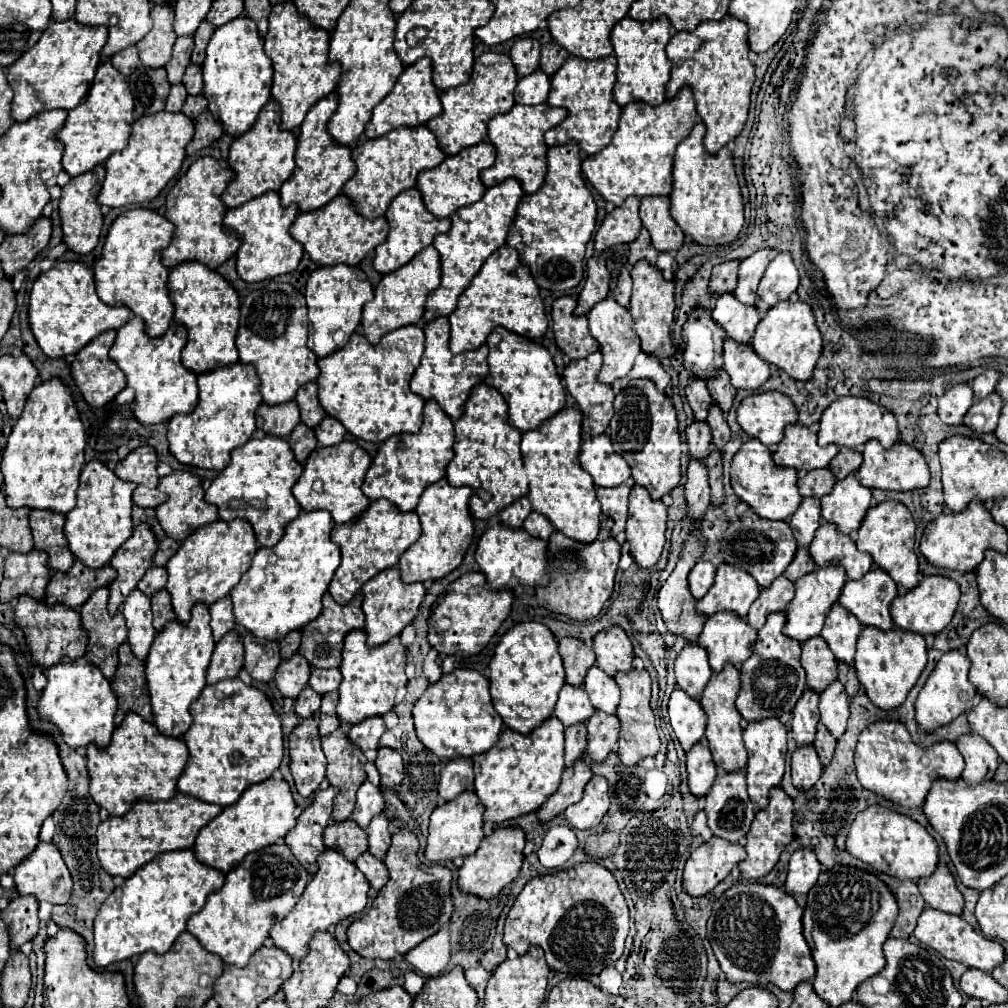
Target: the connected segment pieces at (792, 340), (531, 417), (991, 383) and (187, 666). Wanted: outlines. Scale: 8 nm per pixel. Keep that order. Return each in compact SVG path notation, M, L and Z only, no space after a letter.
M782 302L770 308L768 314L756 326L752 350L768 364L786 372L790 378L798 382L810 380L816 368L816 360L820 358L822 352L822 336L812 316L812 308L806 306L804 302L796 302L796 304Z
M496 328L488 336L486 344L490 348L490 374L486 378L486 384L496 388L504 396L508 404L508 422L514 428L518 428L520 432L534 430L542 426L544 420L550 420L564 408L566 392L562 380L556 372L550 352L542 344L524 340L522 336L508 332L506 328Z
M986 370L986 372L982 372L978 378L974 378L972 380L972 390L974 390L974 398L976 400L984 400L988 394L992 394L994 392L994 388L996 388L996 382L1000 380L1002 376L996 372L996 370Z
M196 604L192 608L192 618L188 624L180 624L178 620L168 622L164 632L156 634L150 654L146 658L146 682L148 694L152 702L154 722L164 736L182 738L184 732L192 724L190 704L200 696L206 686L206 668L210 664L210 656L214 650L212 630L210 630L210 612L208 606Z

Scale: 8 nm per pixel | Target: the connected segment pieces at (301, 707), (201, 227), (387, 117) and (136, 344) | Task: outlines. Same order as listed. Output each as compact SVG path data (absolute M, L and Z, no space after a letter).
M304 688L304 692L300 692L300 696L296 698L296 714L300 718L310 718L318 712L318 708L320 708L320 696L312 692L312 688Z
M206 156L198 158L184 176L178 178L178 182L172 186L172 190L166 196L166 218L176 226L174 238L170 246L162 252L162 264L168 268L174 268L188 260L198 260L210 270L216 270L220 264L224 264L228 258L232 258L240 246L240 240L234 232L224 232L224 206L220 204L220 196L226 190L226 186L234 180L234 174L228 170L222 170L218 160Z
M420 58L416 64L404 68L400 78L396 80L394 90L372 110L372 118L366 124L364 134L368 138L380 138L400 126L414 128L414 126L426 124L430 118L440 116L440 112L442 112L442 104L438 98L438 90L432 82L432 62L428 58Z
M130 316L130 320L118 330L114 348L110 350L110 358L118 364L118 368L126 376L126 386L134 390L134 418L144 424L160 424L170 420L174 414L188 414L194 410L198 402L198 384L196 376L188 372L182 362L180 354L186 346L186 328L172 324L164 338L148 340L144 336L144 324Z

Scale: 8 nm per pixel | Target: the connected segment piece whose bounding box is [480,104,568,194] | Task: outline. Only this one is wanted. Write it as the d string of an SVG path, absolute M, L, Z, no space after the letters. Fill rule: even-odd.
M516 104L508 114L494 116L488 124L488 140L496 148L496 162L494 166L480 172L480 180L486 188L492 188L508 178L516 178L522 184L524 194L534 194L546 176L546 152L548 146L544 144L544 134L560 124L568 112L564 108L552 108L548 104L540 106L520 106Z

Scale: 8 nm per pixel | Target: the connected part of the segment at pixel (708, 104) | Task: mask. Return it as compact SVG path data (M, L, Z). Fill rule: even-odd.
M724 16L720 22L704 22L694 32L676 32L666 54L672 64L670 80L666 84L666 98L672 98L680 88L692 88L698 116L706 126L704 148L708 154L716 154L728 142L732 142L744 128L750 108L750 90L754 84L754 64L748 58L746 24Z

